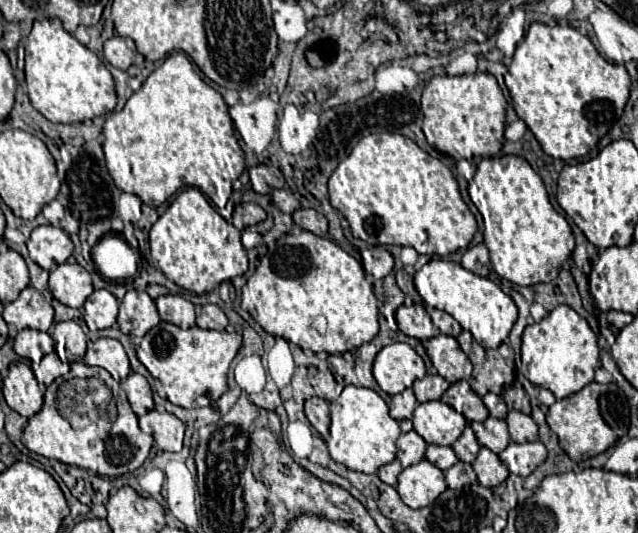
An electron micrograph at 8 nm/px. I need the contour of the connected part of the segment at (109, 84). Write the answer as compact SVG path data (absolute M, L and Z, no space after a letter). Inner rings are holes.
M59 19L35 21L25 41L25 81L31 105L51 123L79 123L115 109L113 77L101 59L69 35Z

